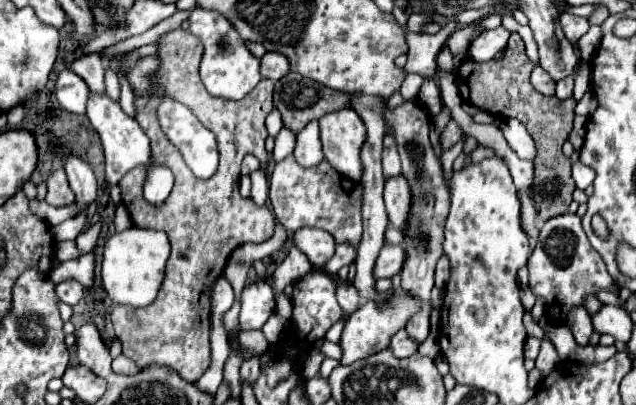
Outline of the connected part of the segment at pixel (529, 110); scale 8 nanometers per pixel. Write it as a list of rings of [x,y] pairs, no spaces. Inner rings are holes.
[[[514,31],[510,35],[510,41],[506,45],[504,57],[492,59],[486,63],[478,63],[474,59],[464,59],[458,67],[456,73],[456,85],[460,89],[460,97],[476,107],[482,107],[494,117],[506,119],[506,117],[516,117],[522,121],[536,141],[538,155],[534,159],[534,187],[532,187],[532,197],[538,203],[538,215],[546,221],[550,217],[562,215],[568,205],[572,203],[572,191],[576,189],[572,175],[570,175],[570,159],[564,157],[562,145],[572,129],[572,117],[574,117],[574,99],[564,99],[560,101],[558,97],[546,97],[538,93],[532,83],[530,83],[530,73],[534,69],[534,63],[526,57],[524,41],[522,37]]]

